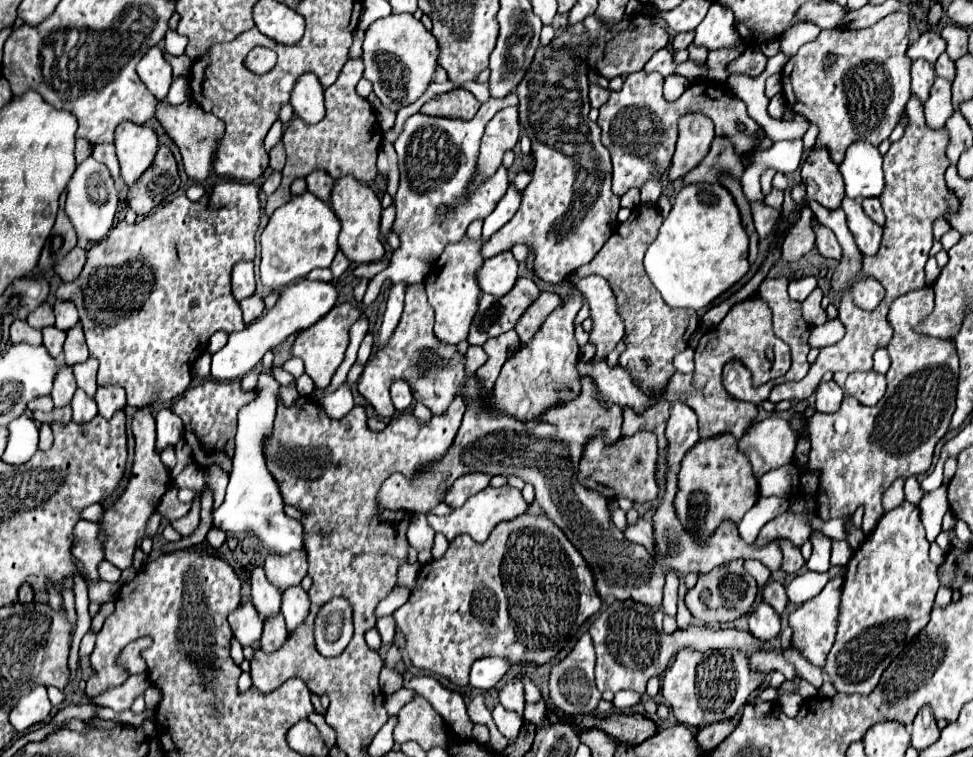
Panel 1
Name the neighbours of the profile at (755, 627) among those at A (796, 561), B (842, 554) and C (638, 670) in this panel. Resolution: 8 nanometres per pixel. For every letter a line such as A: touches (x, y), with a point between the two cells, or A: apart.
A: apart
B: apart
C: touches (755, 636)

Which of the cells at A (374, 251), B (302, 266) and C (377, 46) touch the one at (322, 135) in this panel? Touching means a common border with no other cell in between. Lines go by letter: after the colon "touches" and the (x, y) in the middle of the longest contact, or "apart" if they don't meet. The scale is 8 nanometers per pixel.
A: touches (354, 177)
B: touches (280, 206)
C: touches (363, 66)

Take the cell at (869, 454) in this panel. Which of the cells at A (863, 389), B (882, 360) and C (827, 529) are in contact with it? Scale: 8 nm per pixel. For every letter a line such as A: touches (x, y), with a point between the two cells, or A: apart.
A: touches (875, 403)
B: touches (889, 360)
C: touches (830, 518)

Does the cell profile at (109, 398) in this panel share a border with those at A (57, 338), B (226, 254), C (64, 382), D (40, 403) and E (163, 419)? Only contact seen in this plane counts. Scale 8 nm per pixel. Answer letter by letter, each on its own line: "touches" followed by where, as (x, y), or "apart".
A: apart
B: touches (118, 385)
C: apart
D: apart
E: apart

